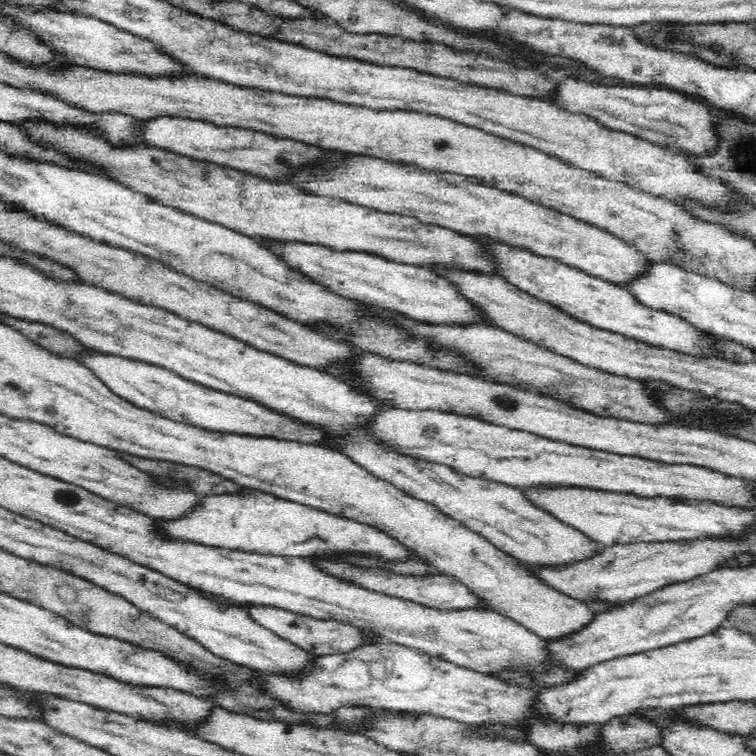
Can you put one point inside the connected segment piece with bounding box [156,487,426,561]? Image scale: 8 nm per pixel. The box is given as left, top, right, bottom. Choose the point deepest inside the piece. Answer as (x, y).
(255, 521)

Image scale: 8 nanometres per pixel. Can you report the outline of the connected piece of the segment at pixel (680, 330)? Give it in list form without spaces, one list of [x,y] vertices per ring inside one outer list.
[[[485,236],[474,237],[484,241],[488,249],[492,249],[492,255],[496,255],[500,276],[508,279],[508,282],[520,290],[557,306],[558,309],[572,315],[578,321],[586,322],[586,325],[608,333],[622,334],[622,337],[649,345],[654,349],[666,349],[698,359],[719,359],[724,362],[738,363],[738,359],[725,359],[716,335],[697,328],[682,318],[682,315],[655,310],[654,307],[644,305],[636,295],[624,287],[594,278],[586,272],[571,268],[557,260],[535,256]]]

